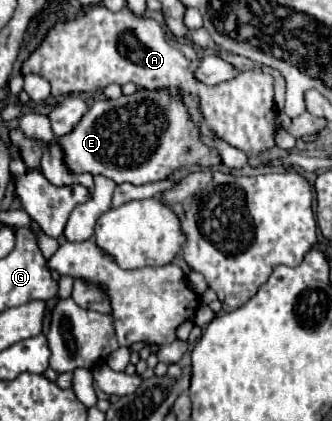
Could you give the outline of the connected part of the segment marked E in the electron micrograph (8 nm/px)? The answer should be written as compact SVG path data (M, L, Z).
M139 89L133 95L121 95L117 101L105 99L97 101L79 121L79 125L65 137L57 139L63 147L65 153L65 163L73 173L91 173L91 175L105 175L113 179L117 185L119 183L133 183L133 185L143 185L143 183L155 183L163 181L169 173L181 167L189 165L203 165L203 167L213 167L219 165L219 157L215 151L205 147L199 141L199 131L189 119L187 107L177 101L175 97L169 95L167 89L157 89L157 91L147 91Z

